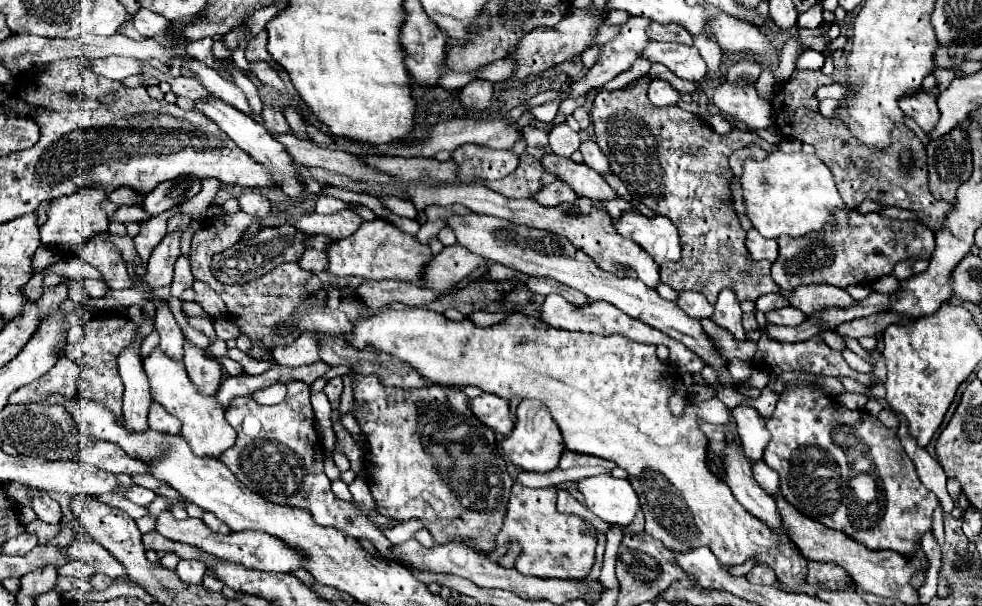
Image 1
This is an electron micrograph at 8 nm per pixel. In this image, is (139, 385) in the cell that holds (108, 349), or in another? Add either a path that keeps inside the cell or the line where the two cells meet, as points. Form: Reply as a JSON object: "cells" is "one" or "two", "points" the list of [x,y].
{"cells":"two","points":[[122,407],[124,384],[122,379],[120,379],[118,371],[118,359],[120,353],[123,353],[124,349],[132,346],[136,339]]}

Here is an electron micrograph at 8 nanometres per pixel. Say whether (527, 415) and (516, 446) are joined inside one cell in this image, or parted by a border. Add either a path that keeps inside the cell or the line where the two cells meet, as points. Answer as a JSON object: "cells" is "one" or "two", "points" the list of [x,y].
{"cells":"one","points":[[529,431]]}

